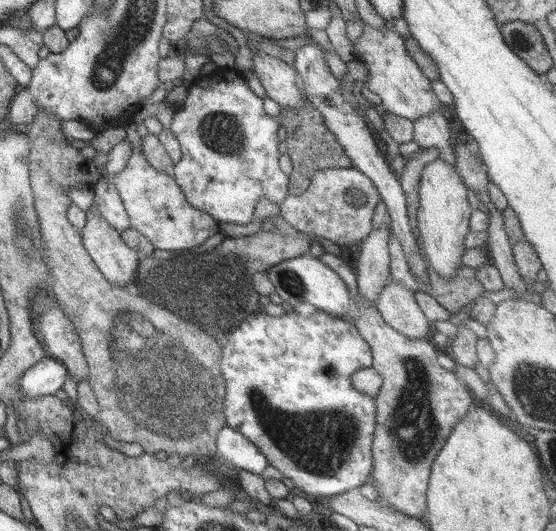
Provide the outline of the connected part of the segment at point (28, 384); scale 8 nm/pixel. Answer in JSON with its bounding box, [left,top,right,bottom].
[22,356,67,398]

